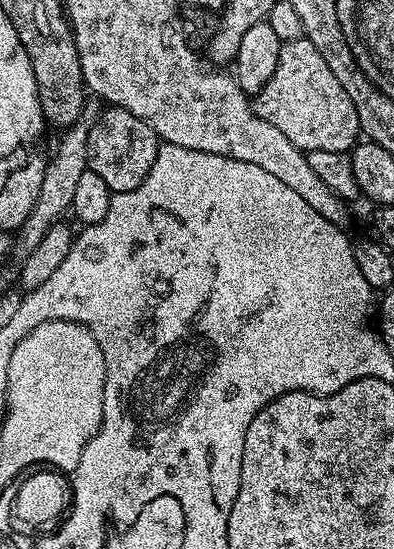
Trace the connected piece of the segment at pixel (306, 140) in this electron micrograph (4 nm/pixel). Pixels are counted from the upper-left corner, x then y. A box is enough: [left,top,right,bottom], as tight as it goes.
[257,37,361,154]

